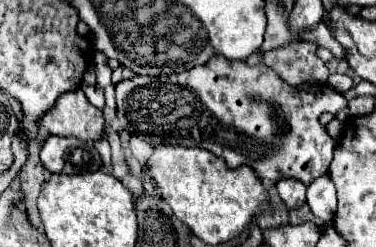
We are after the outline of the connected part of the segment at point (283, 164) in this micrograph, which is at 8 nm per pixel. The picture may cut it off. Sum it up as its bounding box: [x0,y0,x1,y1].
[116,56,348,184]

